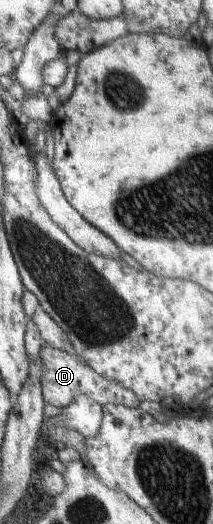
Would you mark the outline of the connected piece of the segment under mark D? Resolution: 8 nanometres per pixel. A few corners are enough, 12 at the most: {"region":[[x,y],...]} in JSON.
{"region":[[44,344],[46,404],[67,408],[84,394],[103,407],[140,398],[77,353]]}

